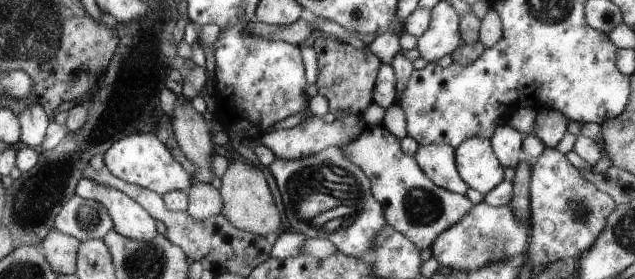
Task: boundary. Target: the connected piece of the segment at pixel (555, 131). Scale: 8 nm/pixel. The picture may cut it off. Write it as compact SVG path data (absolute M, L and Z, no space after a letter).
M556 110L537 112L533 134L542 141L546 148L556 148L568 131L568 119Z

